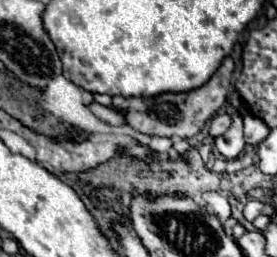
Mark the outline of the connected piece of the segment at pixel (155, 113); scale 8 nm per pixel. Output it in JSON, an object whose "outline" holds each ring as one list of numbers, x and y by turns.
{"outline":[[227,57,223,61,223,65,215,71,215,75,211,77,211,81,207,81,207,85,193,89,191,93,163,93,159,97,149,97,147,101,131,97,113,97,113,105,117,109,127,109,127,125,131,125,133,129,147,133,147,135,159,135,159,137,193,137,197,135,203,125,207,123,207,119,213,117,213,113,217,113,219,107,225,105,227,101,227,93,229,93,229,79,235,71,235,63,231,57]]}

